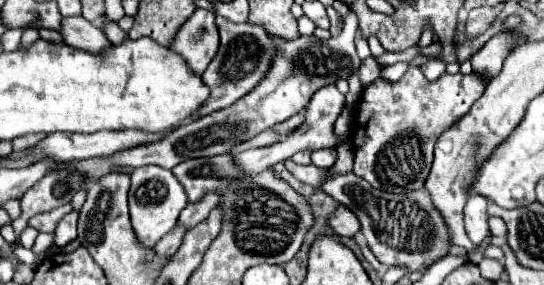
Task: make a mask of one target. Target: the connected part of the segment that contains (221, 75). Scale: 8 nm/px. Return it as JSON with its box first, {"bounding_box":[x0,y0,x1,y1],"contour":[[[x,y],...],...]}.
{"bounding_box":[187,16,275,122],"contour":[[[219,16],[217,28],[219,28],[219,36],[221,36],[219,52],[211,60],[207,70],[201,74],[203,84],[207,84],[211,94],[209,94],[207,102],[203,106],[199,106],[199,110],[195,114],[191,114],[191,118],[187,122],[193,122],[195,118],[207,116],[215,110],[223,110],[223,108],[231,106],[233,102],[237,102],[241,96],[245,96],[251,88],[255,88],[263,80],[263,74],[267,74],[271,58],[275,54],[273,44],[269,42],[269,36],[265,34],[263,26],[235,24],[235,22],[229,22],[227,18]]]}

